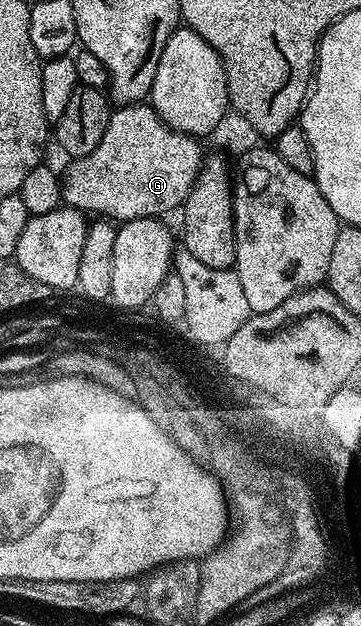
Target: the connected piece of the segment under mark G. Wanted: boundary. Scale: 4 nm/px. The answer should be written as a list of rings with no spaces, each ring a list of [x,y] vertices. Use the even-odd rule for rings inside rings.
[[[140,102],[138,104],[125,104],[116,107],[111,114],[111,121],[105,130],[105,134],[101,137],[101,142],[97,142],[97,146],[93,150],[89,150],[89,154],[84,156],[76,156],[70,161],[71,165],[67,169],[62,169],[61,183],[63,186],[63,199],[62,203],[68,208],[75,208],[84,214],[92,214],[99,218],[110,218],[115,222],[122,222],[124,220],[136,220],[137,218],[145,218],[146,216],[154,216],[156,218],[162,217],[162,212],[171,212],[174,210],[182,209],[183,204],[187,200],[189,190],[193,186],[193,182],[197,178],[199,168],[202,166],[205,159],[205,151],[198,139],[184,132],[175,132],[162,118],[151,109],[150,103]]]

